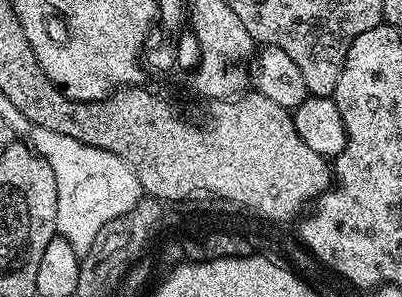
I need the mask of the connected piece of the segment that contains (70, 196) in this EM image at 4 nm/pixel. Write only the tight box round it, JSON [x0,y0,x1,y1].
[29,129,143,252]

